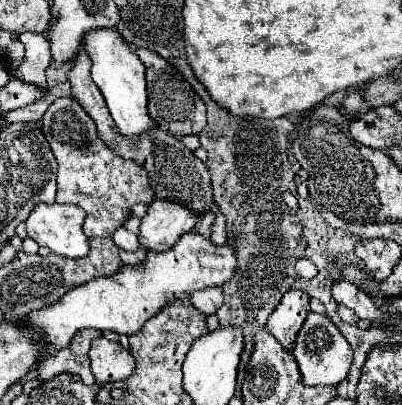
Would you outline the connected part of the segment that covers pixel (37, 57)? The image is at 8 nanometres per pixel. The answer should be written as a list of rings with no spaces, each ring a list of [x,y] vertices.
[[[23,32],[19,34],[19,40],[25,44],[25,58],[21,68],[17,68],[19,80],[27,84],[37,84],[37,86],[47,86],[45,78],[45,68],[49,66],[51,52],[47,46],[47,34],[31,34]]]

